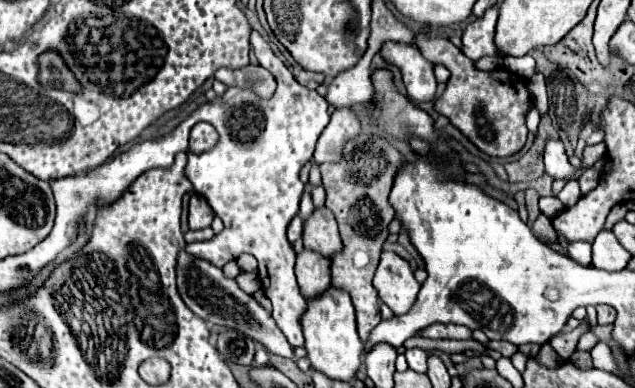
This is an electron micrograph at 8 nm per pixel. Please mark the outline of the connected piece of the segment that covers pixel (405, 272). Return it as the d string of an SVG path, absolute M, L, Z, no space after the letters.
M382 252L380 266L374 276L374 288L382 302L388 304L396 316L402 316L410 306L414 306L420 284L404 258L394 252Z

